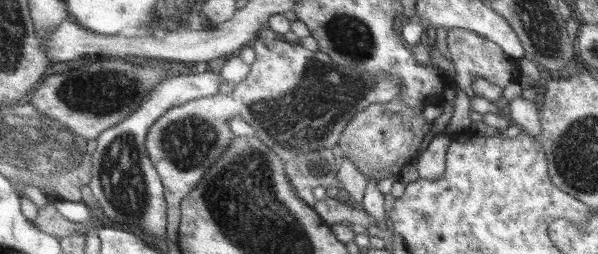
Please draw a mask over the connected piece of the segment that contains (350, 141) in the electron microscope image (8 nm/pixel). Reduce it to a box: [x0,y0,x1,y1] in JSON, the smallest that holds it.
[337,99,432,181]

